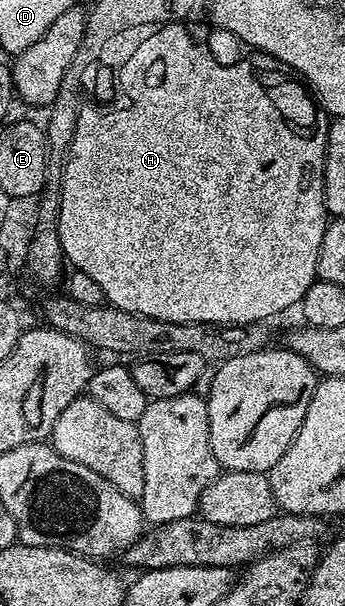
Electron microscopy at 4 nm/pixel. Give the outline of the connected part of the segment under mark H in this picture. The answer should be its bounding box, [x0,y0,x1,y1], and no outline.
[57,21,329,326]

